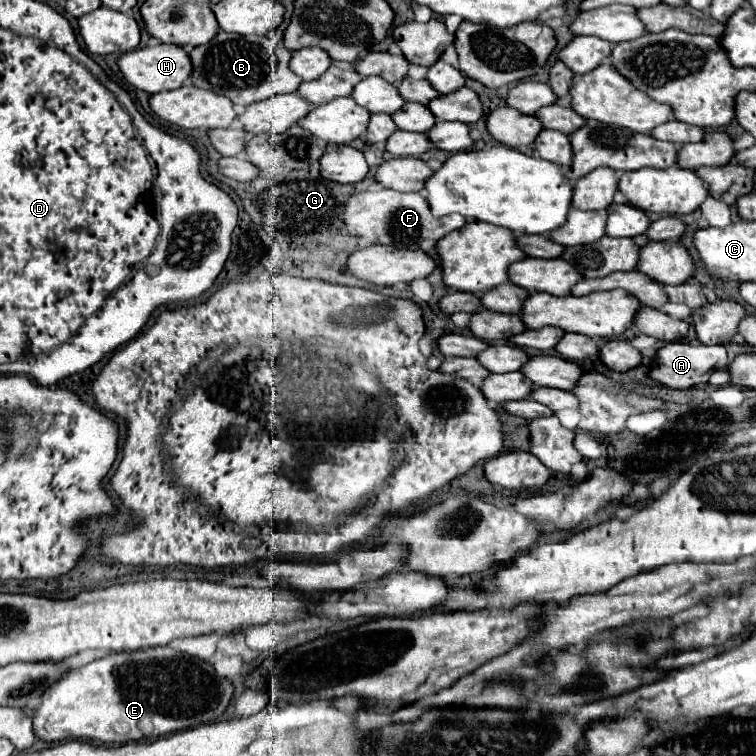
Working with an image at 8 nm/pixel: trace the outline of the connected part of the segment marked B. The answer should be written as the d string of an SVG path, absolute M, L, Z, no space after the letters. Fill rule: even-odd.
M219 32L209 44L193 48L189 56L193 62L191 82L199 88L213 90L229 98L237 106L249 106L275 94L295 92L303 82L289 68L291 52L283 44L277 44L273 52L267 52L267 36L241 36Z

